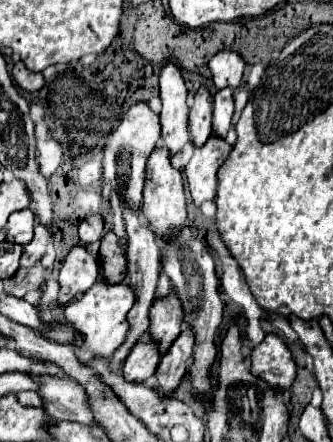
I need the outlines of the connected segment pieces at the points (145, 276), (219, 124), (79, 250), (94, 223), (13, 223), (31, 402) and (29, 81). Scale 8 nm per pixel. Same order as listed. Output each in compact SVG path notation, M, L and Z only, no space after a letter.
M126 208L124 212L124 222L126 222L126 234L128 234L128 252L126 252L126 260L128 260L128 270L126 270L126 282L132 288L136 302L130 308L126 320L130 324L128 336L122 344L122 348L118 348L114 352L114 356L110 356L110 370L120 370L126 356L130 354L132 346L142 338L142 334L146 334L148 330L148 310L152 306L154 300L154 292L156 292L156 284L158 284L158 268L160 268L160 246L154 234L150 234L150 228L146 228L146 222L140 220L138 212L130 212L130 208Z
M230 88L218 90L212 102L212 134L218 138L226 138L228 128L232 126L234 114L234 92Z
M76 246L68 252L58 272L58 286L62 294L58 296L58 304L64 306L72 302L78 294L86 292L98 278L98 262L94 260L96 252L84 246Z
M88 216L78 228L78 236L80 236L80 242L84 246L96 246L100 242L102 234L104 234L102 216Z
M30 208L12 214L6 224L6 240L26 246L34 236L34 222L36 220L34 220L34 214L30 212Z
M18 392L16 398L18 398L18 402L22 406L34 406L34 408L42 406L42 400L40 400L40 396L36 392Z
M22 62L12 66L10 76L12 76L14 84L24 92L38 92L44 86L44 76L36 74L36 72L26 72L26 66Z

